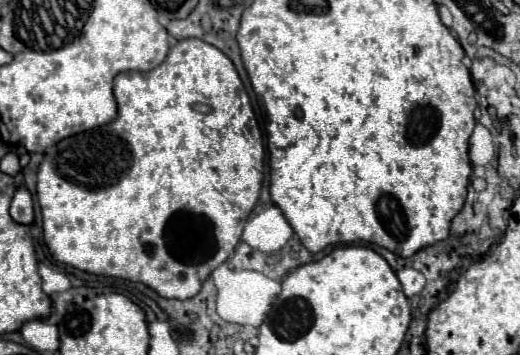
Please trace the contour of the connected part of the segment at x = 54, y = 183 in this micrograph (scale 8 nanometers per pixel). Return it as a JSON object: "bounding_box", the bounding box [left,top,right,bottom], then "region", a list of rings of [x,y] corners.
{"bounding_box":[36,38,264,300],"region":[[[186,38],[170,48],[166,60],[150,70],[150,72],[122,72],[114,78],[114,96],[118,104],[118,116],[110,124],[100,128],[74,134],[70,138],[60,140],[56,146],[46,148],[44,160],[38,166],[36,180],[36,196],[42,210],[42,228],[44,242],[56,262],[74,266],[82,272],[98,274],[98,276],[114,276],[122,280],[132,280],[150,286],[162,298],[188,300],[200,292],[202,282],[210,276],[214,268],[218,268],[236,248],[242,236],[242,228],[246,218],[250,216],[254,204],[258,202],[262,188],[262,168],[264,168],[264,144],[258,122],[254,118],[248,94],[242,86],[242,80],[234,68],[234,64],[214,46],[198,40]]]}

